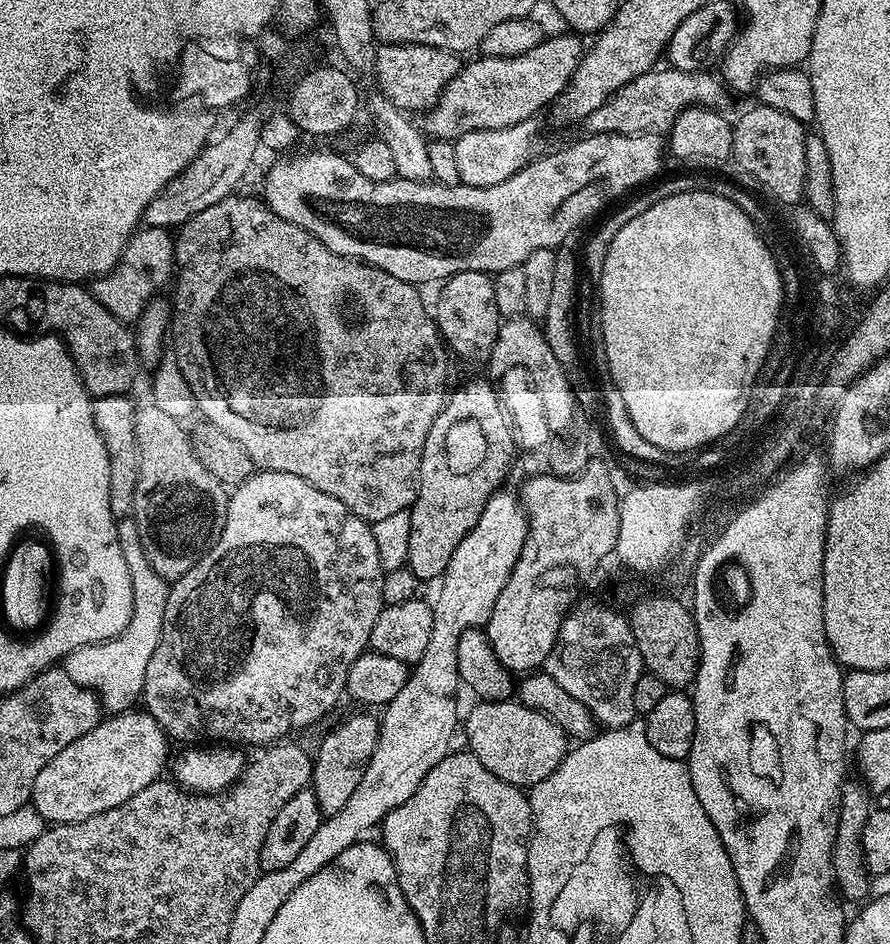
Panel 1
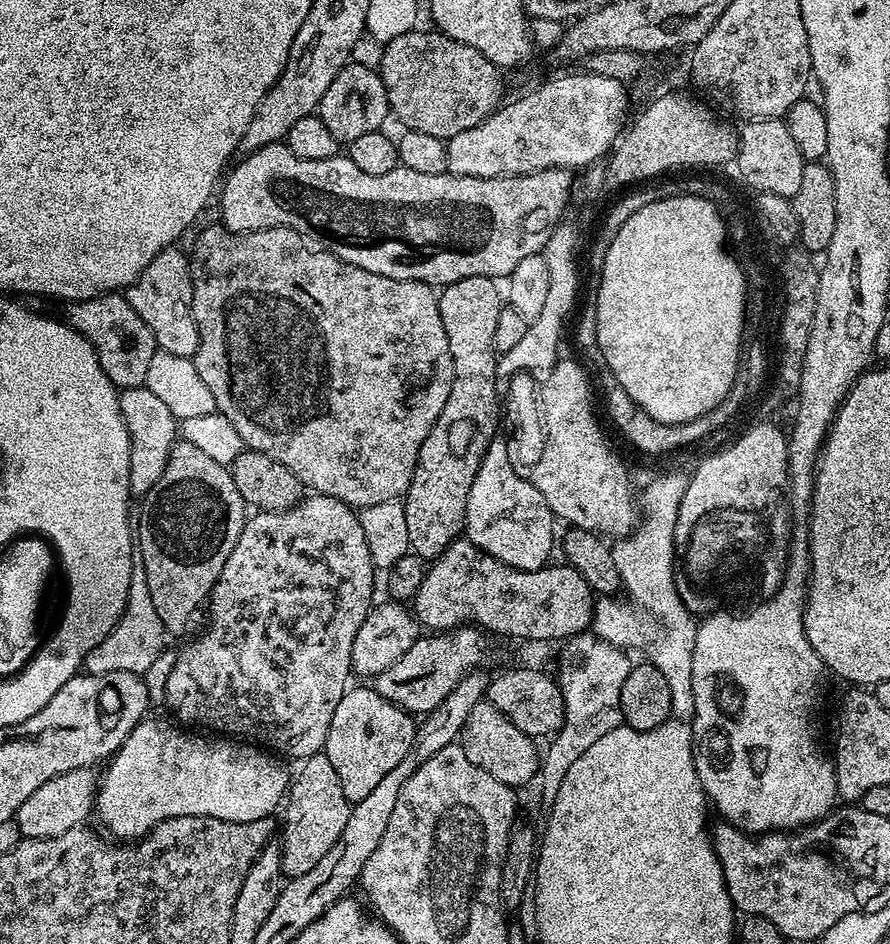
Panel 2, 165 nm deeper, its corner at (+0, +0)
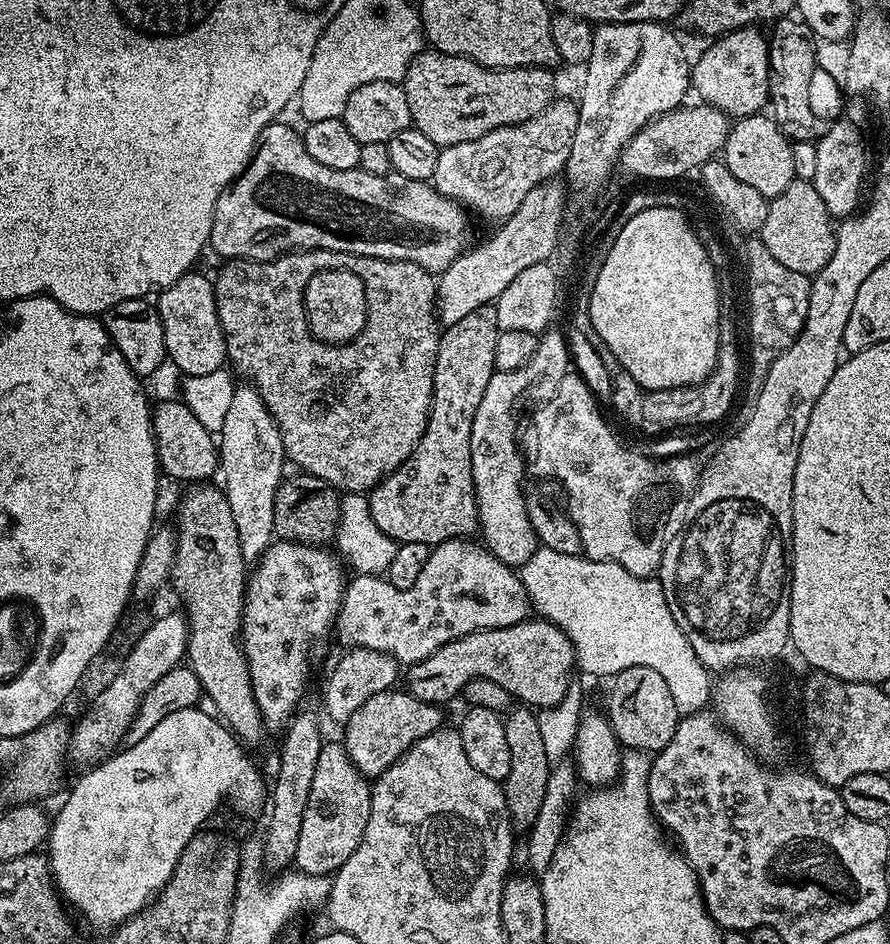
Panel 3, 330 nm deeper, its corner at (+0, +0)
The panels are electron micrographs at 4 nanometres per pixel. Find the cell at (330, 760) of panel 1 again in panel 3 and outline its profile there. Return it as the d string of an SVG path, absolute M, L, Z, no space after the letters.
M389 690L374 694L365 705L360 706L343 725L342 743L350 762L366 778L375 778L394 766L422 738L441 731L444 720L441 705L422 702L406 690Z

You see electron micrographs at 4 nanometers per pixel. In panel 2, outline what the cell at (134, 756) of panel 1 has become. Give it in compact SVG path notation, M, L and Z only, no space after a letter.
M95 767L75 768L66 774L58 774L58 778L50 778L50 782L42 782L26 802L16 811L14 821L20 828L21 837L29 840L38 838L54 838L58 834L66 834L66 830L74 830L85 823L87 816L91 817L94 812L96 802L96 790L98 787L98 772Z

